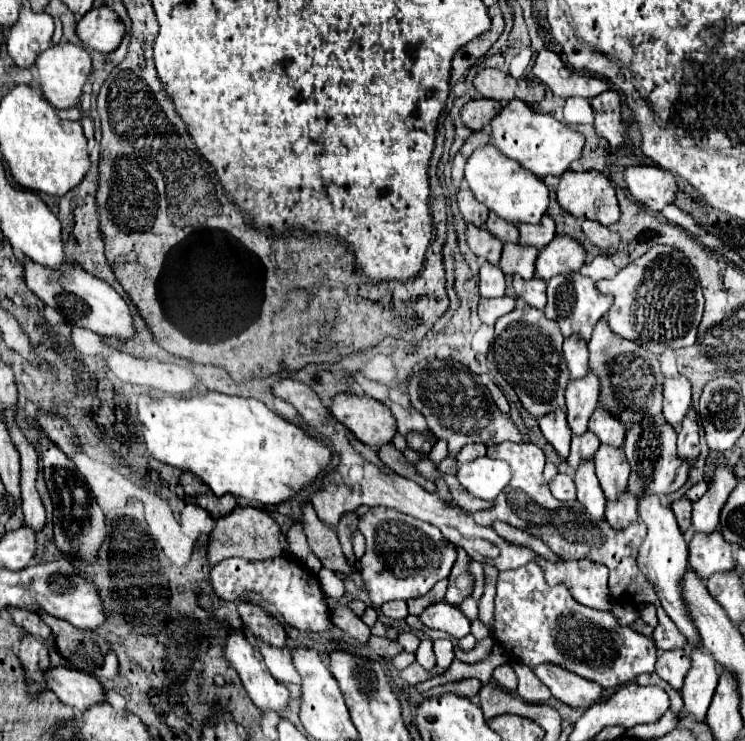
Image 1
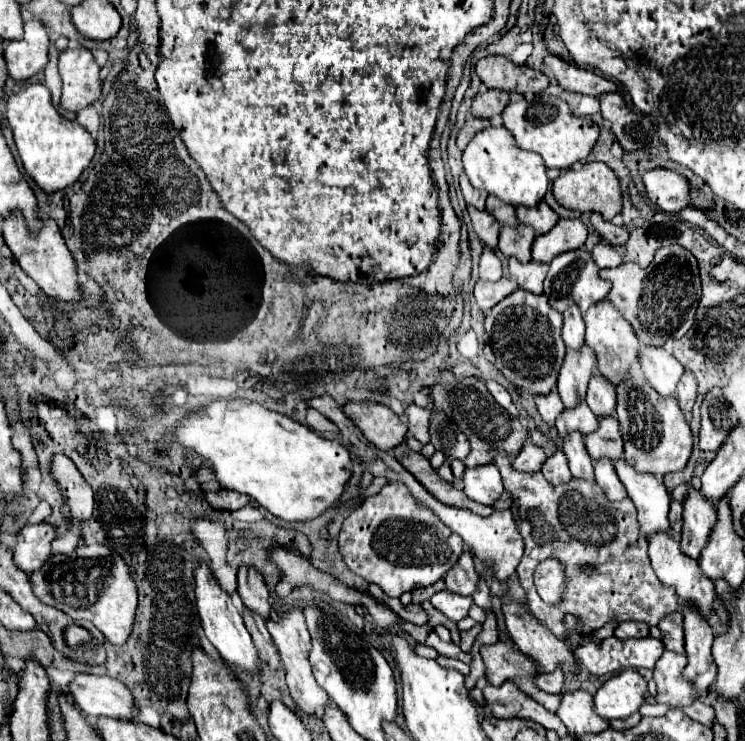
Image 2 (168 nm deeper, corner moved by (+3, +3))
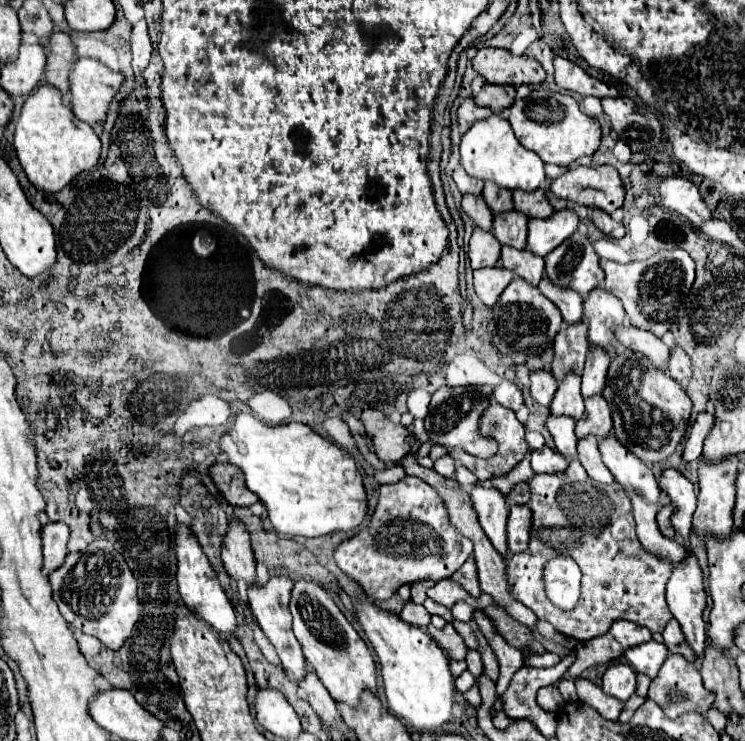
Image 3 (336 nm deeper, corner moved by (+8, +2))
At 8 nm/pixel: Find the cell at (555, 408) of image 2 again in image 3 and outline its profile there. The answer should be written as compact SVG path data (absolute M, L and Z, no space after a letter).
M548 371L530 373L530 395L538 405L550 407L556 389L558 389L558 383L552 377L552 373L548 373Z

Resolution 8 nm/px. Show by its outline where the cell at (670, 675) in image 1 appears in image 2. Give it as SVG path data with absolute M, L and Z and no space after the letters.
M667 650L663 652L661 660L655 666L655 682L657 682L655 700L659 704L689 706L699 698L697 692L693 692L693 684L689 684L689 680L685 680L683 676L685 664L687 664L685 654Z

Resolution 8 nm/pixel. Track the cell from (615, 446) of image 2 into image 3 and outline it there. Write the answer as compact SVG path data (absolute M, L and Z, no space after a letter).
M592 397L592 401L586 401L586 413L576 423L576 437L586 439L588 435L594 435L598 439L608 437L612 431L612 411L610 405L600 397Z

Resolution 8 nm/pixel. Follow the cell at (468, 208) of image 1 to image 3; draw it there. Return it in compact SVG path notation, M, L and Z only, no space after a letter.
M458 165L454 169L452 179L454 179L454 183L456 183L456 187L460 189L462 195L466 195L466 193L470 193L470 195L482 195L482 185L484 183L482 181L476 181L474 177L468 177L462 165Z

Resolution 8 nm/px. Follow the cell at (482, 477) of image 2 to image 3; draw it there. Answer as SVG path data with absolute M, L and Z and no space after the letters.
M476 483L470 491L472 507L478 513L480 527L492 541L492 545L506 557L506 537L504 537L504 525L508 517L508 505L504 495L496 487L484 487L482 483Z

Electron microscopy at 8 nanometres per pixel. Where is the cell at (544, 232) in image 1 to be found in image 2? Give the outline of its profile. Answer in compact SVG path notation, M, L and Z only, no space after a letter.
M545 200L533 208L517 208L517 218L521 224L533 226L537 234L549 232L559 220L559 216L545 204Z

